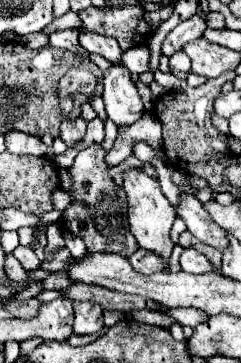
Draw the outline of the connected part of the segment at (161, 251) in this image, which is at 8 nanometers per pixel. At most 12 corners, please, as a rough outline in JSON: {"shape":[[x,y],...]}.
{"shape":[[137,168],[125,170],[127,212],[139,248],[163,256],[175,208],[159,182]]}

